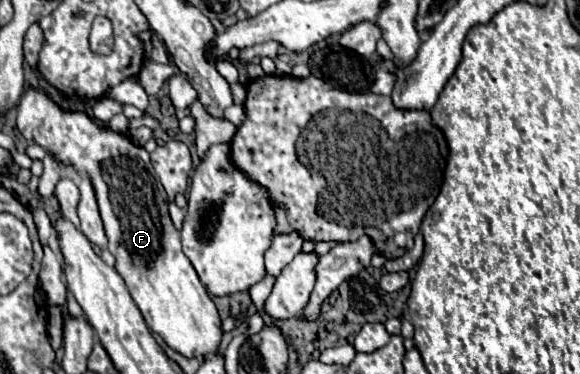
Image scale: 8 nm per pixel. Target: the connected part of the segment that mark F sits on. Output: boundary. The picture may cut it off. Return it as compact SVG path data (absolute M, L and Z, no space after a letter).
M28 86L18 104L18 130L20 134L42 146L48 154L54 156L56 162L70 166L72 170L86 174L92 180L94 194L98 200L98 210L104 222L104 230L108 236L108 250L116 258L116 270L126 282L126 288L136 302L138 310L144 316L148 328L158 334L170 348L180 352L182 356L190 358L208 358L218 350L222 330L220 330L220 316L218 310L208 296L206 288L202 286L194 266L184 256L180 246L180 232L174 228L170 214L168 214L168 200L166 192L156 178L156 172L150 164L150 154L144 146L132 142L130 136L118 134L106 128L104 122L90 118L86 112L70 112L60 108L48 94Z

